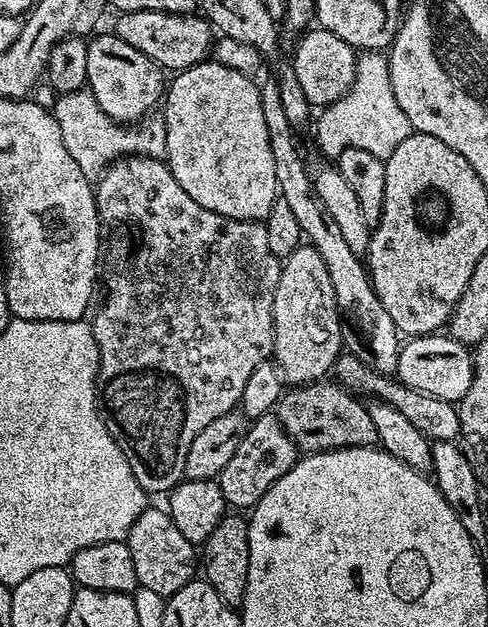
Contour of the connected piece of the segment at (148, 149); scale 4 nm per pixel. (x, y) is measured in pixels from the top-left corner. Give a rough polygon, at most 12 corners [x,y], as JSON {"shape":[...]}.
{"shape":[[89,88],[57,95],[64,148],[91,180],[119,158],[166,157],[166,123],[113,122]]}

